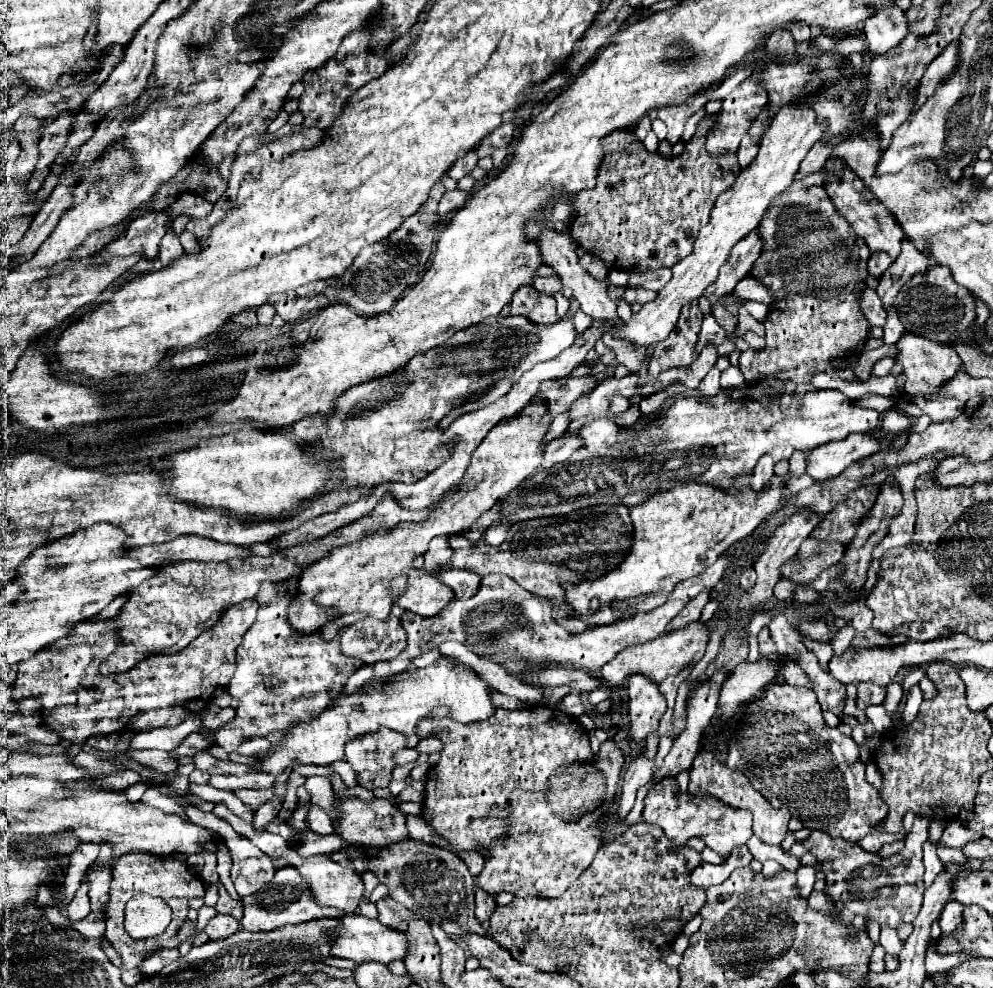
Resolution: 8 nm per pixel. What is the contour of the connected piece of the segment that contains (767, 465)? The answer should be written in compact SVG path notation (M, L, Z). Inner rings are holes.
M765 454L762 456L754 467L754 471L752 471L750 487L754 487L754 489L762 489L762 485L766 485L766 483L772 479L772 475L775 474L774 465L775 462L770 455Z

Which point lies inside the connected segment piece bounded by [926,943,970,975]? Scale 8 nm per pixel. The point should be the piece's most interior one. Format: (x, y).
(935, 963)

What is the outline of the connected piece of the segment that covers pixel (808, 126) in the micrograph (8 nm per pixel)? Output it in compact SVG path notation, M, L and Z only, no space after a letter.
M800 101L798 105L784 105L774 115L774 121L770 121L768 131L762 137L756 159L744 169L740 169L734 185L726 189L726 193L722 193L722 197L718 197L718 201L714 203L710 223L700 229L694 243L694 251L672 267L672 279L666 287L658 291L658 297L632 315L632 321L626 323L626 327L620 331L622 339L628 339L636 345L650 345L670 335L670 331L676 327L682 305L692 299L698 299L704 289L716 281L718 269L726 263L732 247L758 227L772 199L786 191L790 183L794 183L800 161L806 157L808 149L822 139L822 129L826 129L826 125L818 121L812 105L804 101Z

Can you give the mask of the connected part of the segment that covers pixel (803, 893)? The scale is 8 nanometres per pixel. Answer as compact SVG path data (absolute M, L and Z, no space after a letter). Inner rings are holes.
M800 867L796 871L796 889L798 889L800 899L808 899L808 895L812 893L814 875L816 875L816 869L814 867Z

